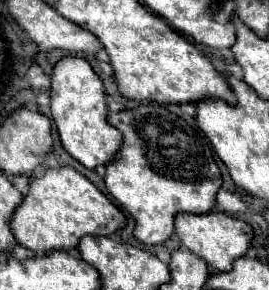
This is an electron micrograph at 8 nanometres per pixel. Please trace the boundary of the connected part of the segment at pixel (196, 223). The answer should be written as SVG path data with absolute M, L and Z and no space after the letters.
M179 212L175 216L175 232L181 244L191 250L195 256L203 258L215 272L227 272L235 258L243 256L253 238L251 226L243 220L237 220L225 212L207 212L207 214L187 214Z

